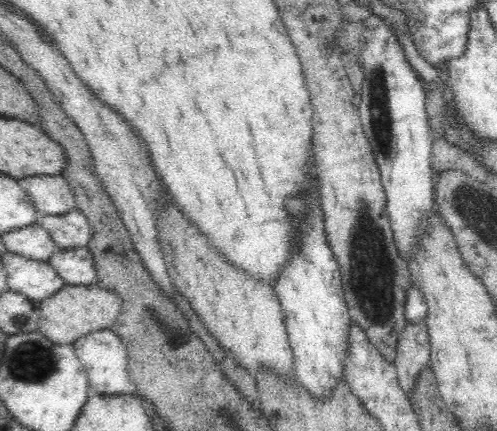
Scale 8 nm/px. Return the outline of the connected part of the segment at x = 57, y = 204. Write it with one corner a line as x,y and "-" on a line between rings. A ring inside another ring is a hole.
33,175
18,180
20,187
32,198
39,216
62,215
76,208
75,195
62,175

